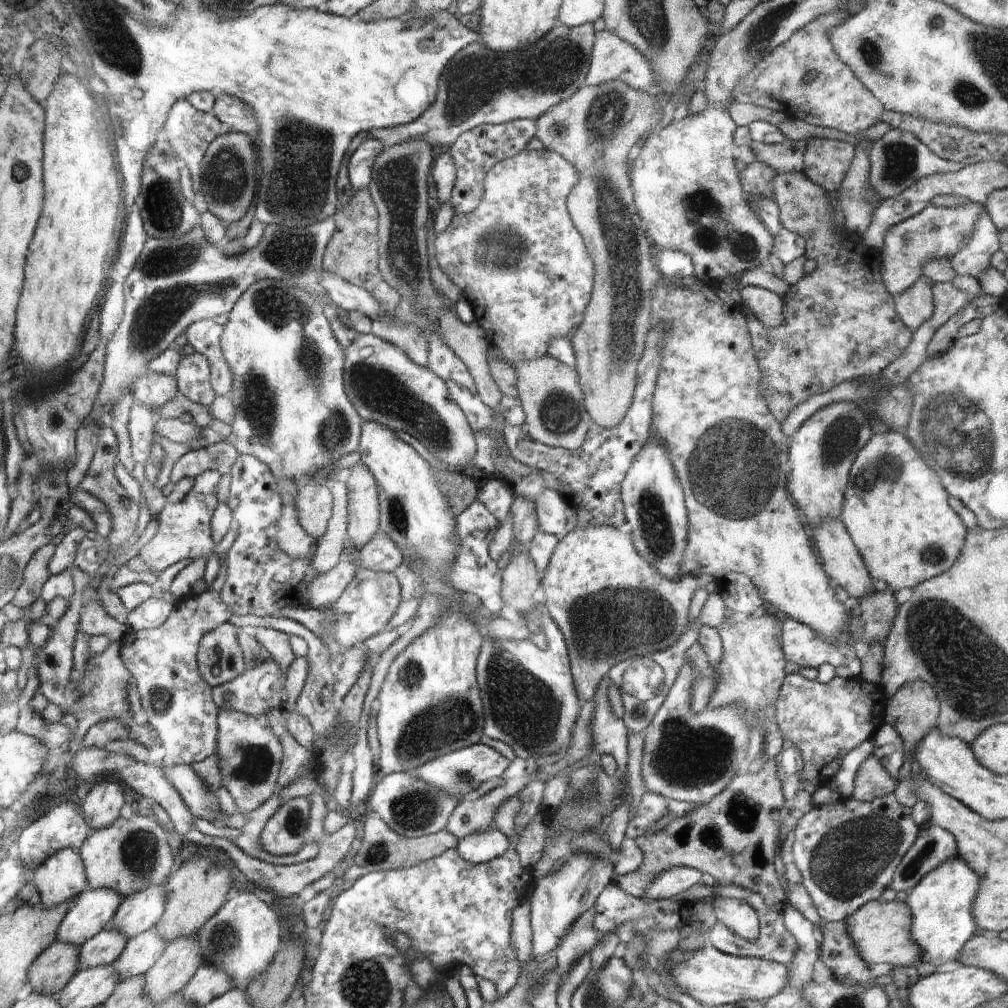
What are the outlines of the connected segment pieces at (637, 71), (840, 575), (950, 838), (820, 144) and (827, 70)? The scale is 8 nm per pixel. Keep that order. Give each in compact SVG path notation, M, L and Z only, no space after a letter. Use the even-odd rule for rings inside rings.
M595 31L594 48L591 54L591 73L587 76L586 85L597 85L602 82L619 79L628 86L643 91L655 85L655 74L649 60L635 46L622 40L612 31Z
M828 517L822 525L815 528L813 537L816 538L816 548L819 550L820 558L823 558L823 569L829 574L834 584L847 590L853 599L860 598L877 589L879 585L871 580L870 571L867 569L862 555L854 546L851 536L839 518Z
M926 822L896 867L891 888L897 893L911 891L932 869L958 856L955 836L932 822Z
M812 137L807 140L802 172L776 173L772 167L754 161L740 174L744 194L774 199L784 228L801 234L806 239L804 256L807 259L814 258L817 262L814 270L804 275L794 286L790 286L791 290L782 298L784 324L777 327L765 326L744 300L738 306L746 316L752 349L762 371L760 391L771 409L771 414L782 424L787 420L789 412L809 396L828 392L840 382L851 378L879 375L904 352L910 342L908 327L903 318L900 318L895 299L883 282L881 253L862 244L857 235L849 234L835 218L830 193L838 192L854 155L855 145L851 143Z
M836 9L835 13L823 14L804 25L752 68L750 74L736 86L734 100L766 109L779 109L792 119L799 118L814 126L836 128L846 134L858 134L880 122L886 110L883 102L840 60L829 35L826 34L828 28L842 25L850 15L848 9ZM810 72L816 72L816 76L809 82L806 81L806 76Z

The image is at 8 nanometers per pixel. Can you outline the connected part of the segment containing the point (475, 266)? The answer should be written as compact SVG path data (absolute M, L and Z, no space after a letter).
M546 148L541 150L524 149L513 157L497 162L491 169L488 169L483 180L483 195L476 210L468 214L455 213L446 230L437 233L435 248L440 268L460 288L464 298L470 302L475 321L486 332L493 353L504 361L515 363L516 361L528 361L546 355L550 342L554 341L556 337L571 336L583 319L585 308L592 296L594 266L593 260L586 252L584 239L578 234L578 229L574 228L574 223L567 209L567 196L578 182L580 182L580 174L577 174L577 170L563 155Z

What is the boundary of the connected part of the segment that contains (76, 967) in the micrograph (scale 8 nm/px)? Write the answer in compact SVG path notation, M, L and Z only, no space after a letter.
M57 941L50 949L46 950L43 956L29 970L29 983L34 992L58 996L81 969L81 948L81 946L75 944Z

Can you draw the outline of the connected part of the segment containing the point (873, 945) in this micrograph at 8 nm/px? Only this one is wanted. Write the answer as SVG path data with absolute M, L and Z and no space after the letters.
M876 899L876 902L867 902L854 915L845 918L845 923L854 946L866 964L887 962L895 967L914 964L922 958L920 947L910 936L910 920L911 910L906 902L881 902Z

